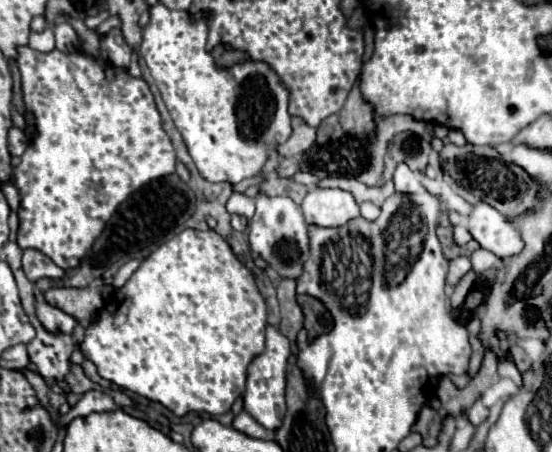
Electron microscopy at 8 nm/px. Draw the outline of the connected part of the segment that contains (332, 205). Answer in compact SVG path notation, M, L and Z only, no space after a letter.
M313 187L301 203L307 223L323 227L339 227L359 217L359 205L351 193L343 189Z

